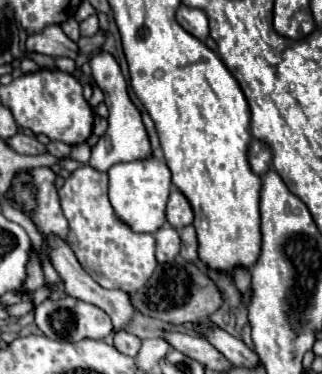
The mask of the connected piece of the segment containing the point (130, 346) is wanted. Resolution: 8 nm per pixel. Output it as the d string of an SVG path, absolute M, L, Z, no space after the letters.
M117 331L115 333L115 347L117 347L117 351L121 351L125 355L135 357L141 347L141 339L137 335L127 333L127 331Z

